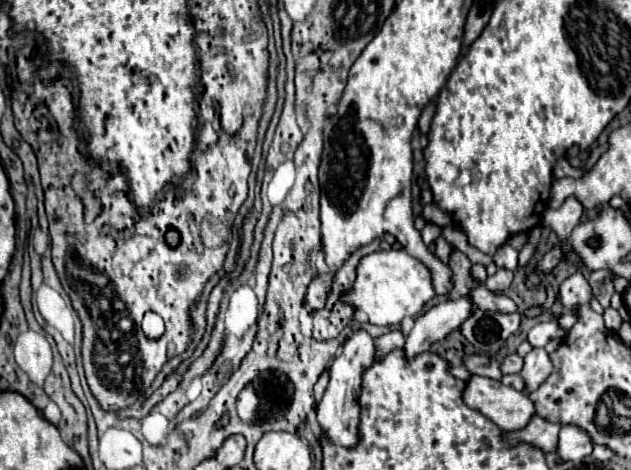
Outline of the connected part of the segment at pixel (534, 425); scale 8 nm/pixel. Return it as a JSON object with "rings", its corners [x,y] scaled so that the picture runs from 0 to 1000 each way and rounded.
{"rings":[[[849,883],[843,891],[843,900],[837,900],[837,909],[830,909],[830,917],[802,921],[802,938],[805,938],[805,947],[815,947],[821,938],[843,943],[868,964],[868,960],[881,955],[884,921],[887,921],[887,900],[878,900],[878,896],[868,896],[868,891],[859,891]]]}

